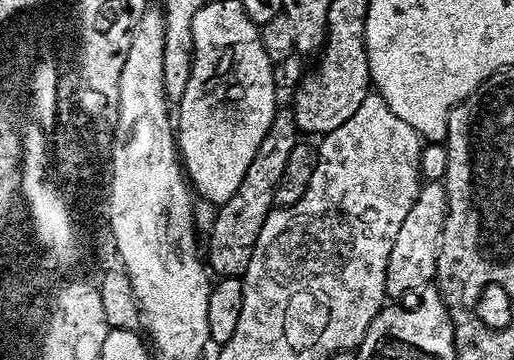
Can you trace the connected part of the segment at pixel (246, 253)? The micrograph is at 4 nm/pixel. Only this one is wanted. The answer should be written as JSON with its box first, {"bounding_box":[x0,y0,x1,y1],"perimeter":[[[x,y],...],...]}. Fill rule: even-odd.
{"bounding_box":[204,111,300,278],"perimeter":[[[275,111],[272,126],[268,126],[268,134],[264,134],[264,142],[260,142],[260,150],[256,150],[256,158],[252,158],[252,166],[248,166],[244,182],[240,182],[240,190],[236,190],[236,194],[232,194],[232,198],[228,198],[228,202],[221,204],[215,211],[214,224],[208,230],[210,245],[207,248],[205,245],[204,248],[209,271],[215,277],[241,278],[246,273],[248,262],[252,262],[252,250],[256,246],[260,226],[264,226],[264,218],[268,218],[271,208],[275,207],[276,182],[280,182],[280,174],[284,174],[284,165],[288,162],[294,147],[300,142],[293,111],[282,111]]]}

